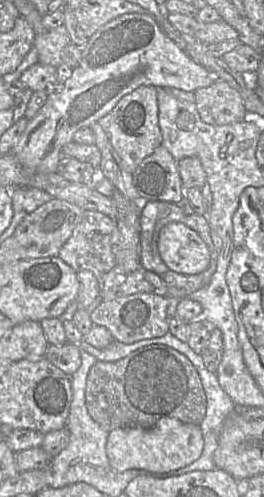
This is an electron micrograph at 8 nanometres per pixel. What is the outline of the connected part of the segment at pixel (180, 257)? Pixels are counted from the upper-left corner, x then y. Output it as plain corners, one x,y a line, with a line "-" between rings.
170,222
161,229
158,251
167,267
180,274
202,273
211,260
209,248
200,235
181,222

